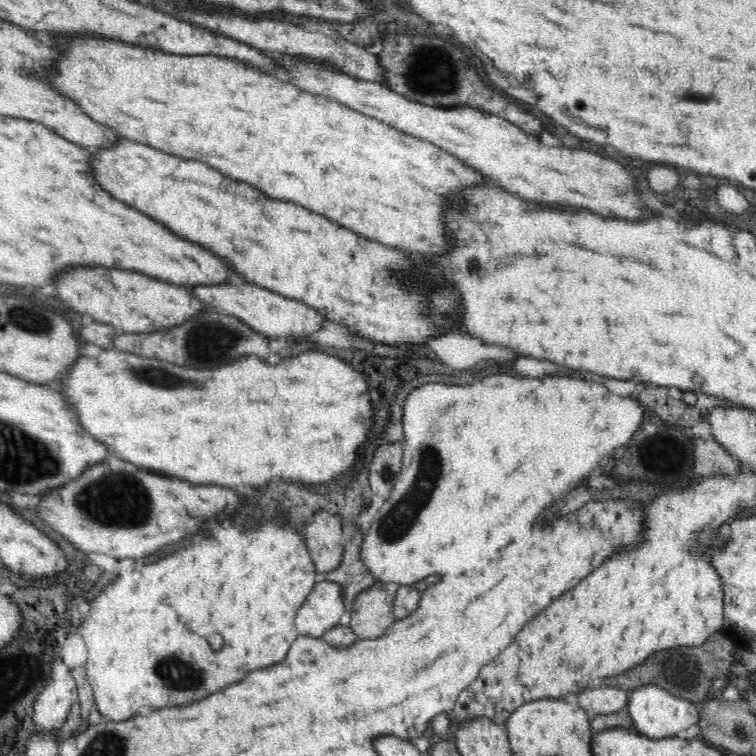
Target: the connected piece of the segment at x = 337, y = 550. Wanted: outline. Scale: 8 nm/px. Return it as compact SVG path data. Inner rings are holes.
M325 510L316 511L305 524L304 536L319 578L340 566L345 548L342 546L341 520L336 513Z

